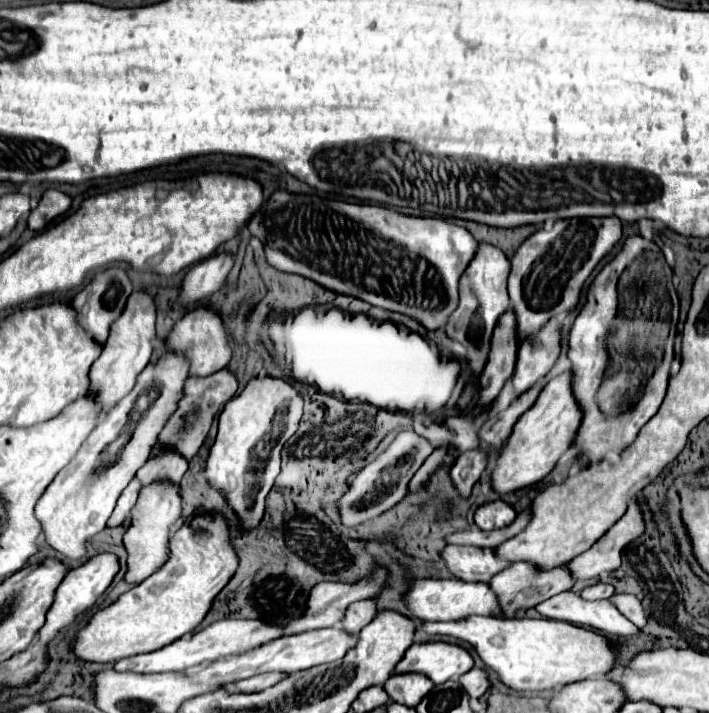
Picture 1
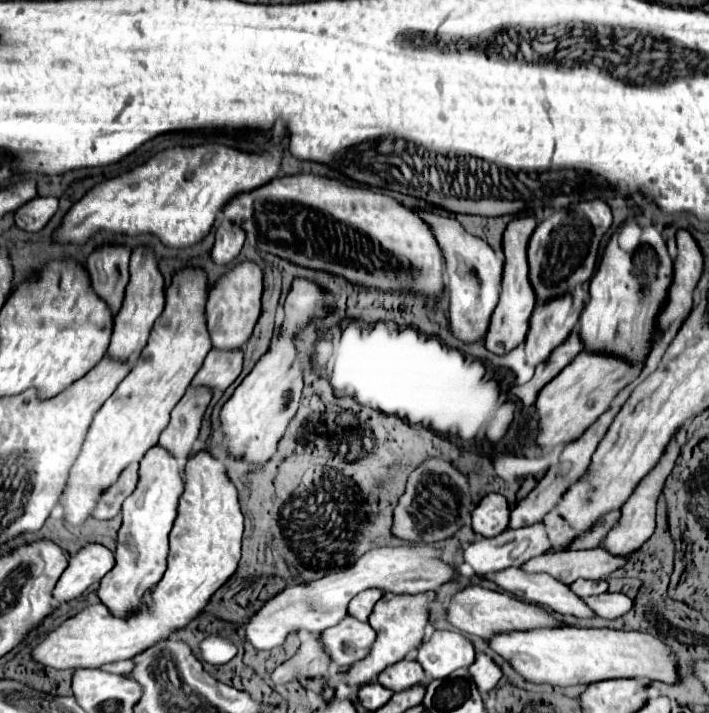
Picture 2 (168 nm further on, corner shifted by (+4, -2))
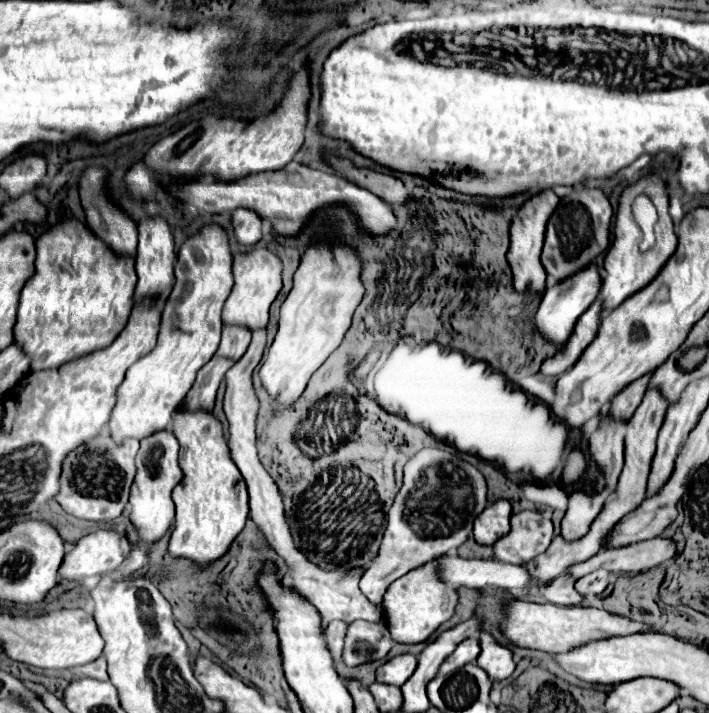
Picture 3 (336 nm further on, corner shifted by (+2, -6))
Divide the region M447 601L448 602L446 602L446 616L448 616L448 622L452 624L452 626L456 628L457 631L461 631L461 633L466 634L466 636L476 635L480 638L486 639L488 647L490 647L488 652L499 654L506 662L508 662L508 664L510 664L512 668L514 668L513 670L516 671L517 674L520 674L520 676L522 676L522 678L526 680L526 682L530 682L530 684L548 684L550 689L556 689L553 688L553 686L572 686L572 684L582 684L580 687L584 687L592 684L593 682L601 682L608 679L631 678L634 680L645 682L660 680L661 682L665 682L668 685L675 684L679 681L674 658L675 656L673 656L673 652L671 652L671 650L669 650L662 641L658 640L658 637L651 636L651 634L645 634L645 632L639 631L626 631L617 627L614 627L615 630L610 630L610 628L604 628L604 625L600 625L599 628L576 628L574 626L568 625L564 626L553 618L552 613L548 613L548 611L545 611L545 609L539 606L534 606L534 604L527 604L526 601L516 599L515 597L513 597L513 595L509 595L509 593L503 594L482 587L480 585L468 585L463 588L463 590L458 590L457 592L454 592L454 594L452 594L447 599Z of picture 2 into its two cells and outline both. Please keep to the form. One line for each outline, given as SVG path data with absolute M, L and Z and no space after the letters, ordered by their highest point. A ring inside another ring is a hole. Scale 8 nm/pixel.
M468 585L463 590L454 592L447 601L446 616L448 616L448 622L466 636L476 635L488 639L499 632L525 631L560 625L553 618L552 613L548 613L539 606L527 604L526 601L516 599L509 593L503 594L480 585Z
M560 624L533 630L499 632L486 639L486 642L490 647L488 652L499 654L526 682L535 685L548 684L550 689L556 689L553 686L572 686L572 684L582 684L580 687L584 687L608 679L631 678L645 682L660 680L668 685L679 681L675 656L662 641L658 640L658 637L645 632L614 628L615 630L610 630L604 628L604 625L600 625L599 628L576 628Z

